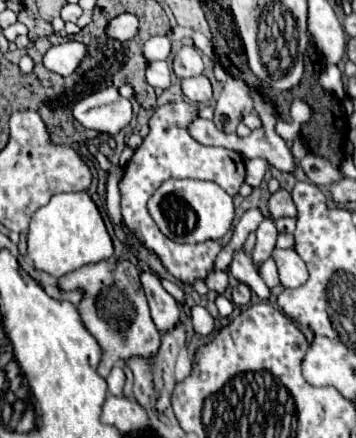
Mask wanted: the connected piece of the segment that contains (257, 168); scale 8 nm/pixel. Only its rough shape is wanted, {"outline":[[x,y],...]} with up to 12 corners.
{"outline":[[264,159],[246,163],[246,183],[258,187],[268,163]]}

